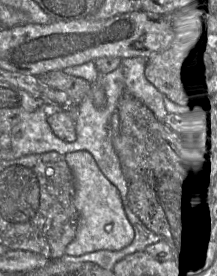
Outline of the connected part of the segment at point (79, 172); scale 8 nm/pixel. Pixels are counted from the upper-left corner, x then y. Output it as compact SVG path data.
M87 151L65 154L74 178L74 205L79 214L74 240L67 246L65 255L81 256L100 250L119 251L129 246L135 237L117 188L99 169L94 157Z

